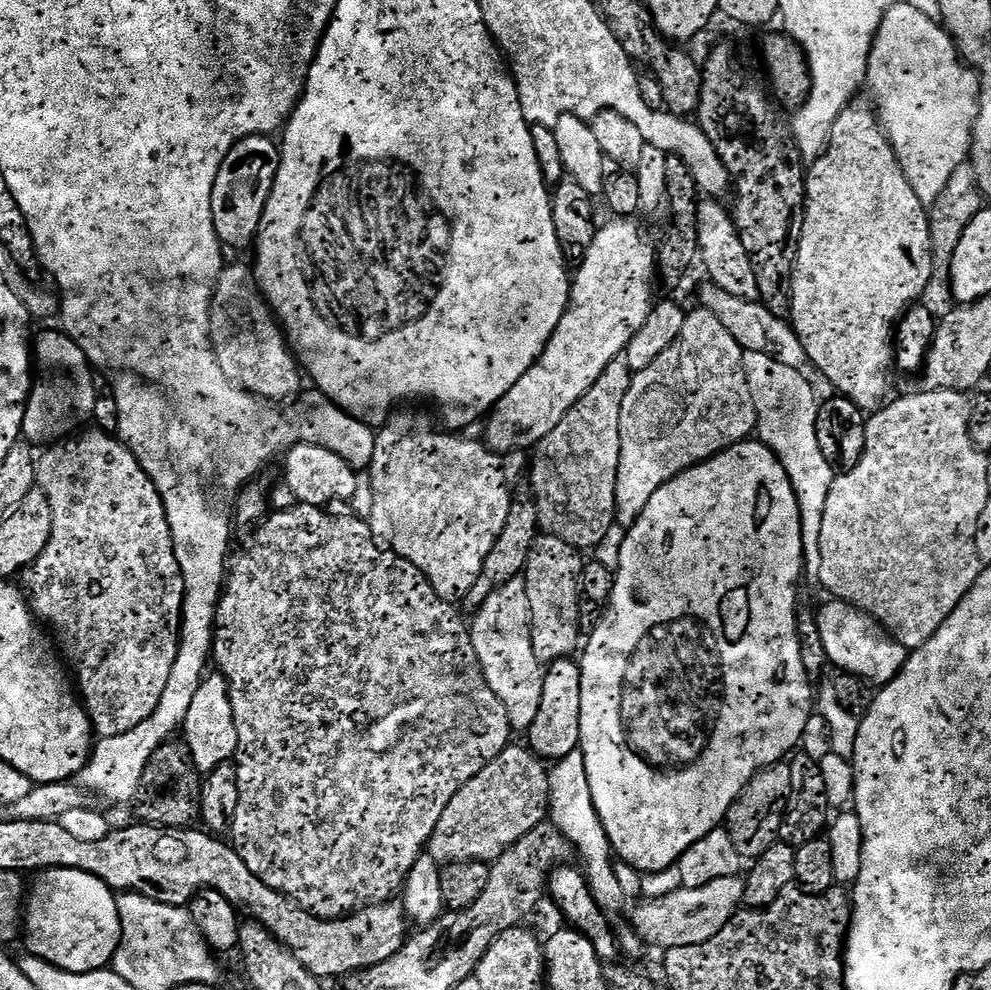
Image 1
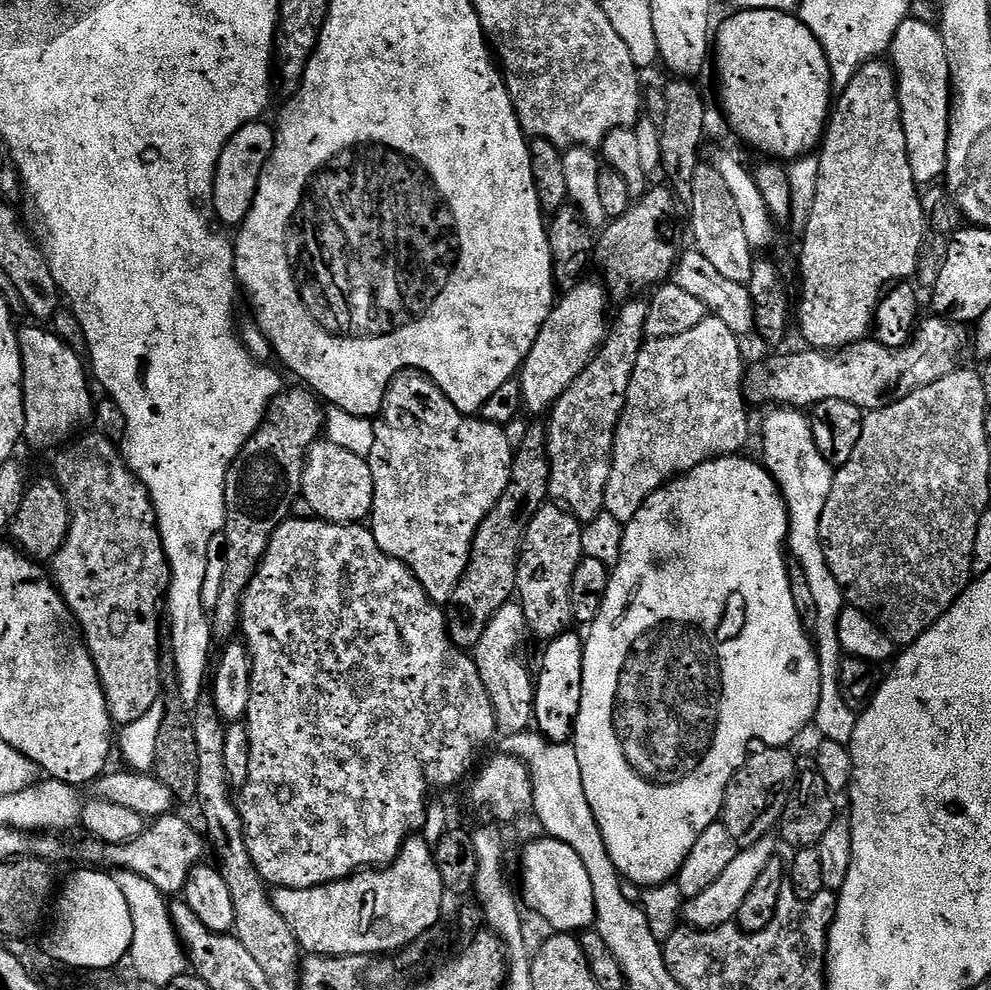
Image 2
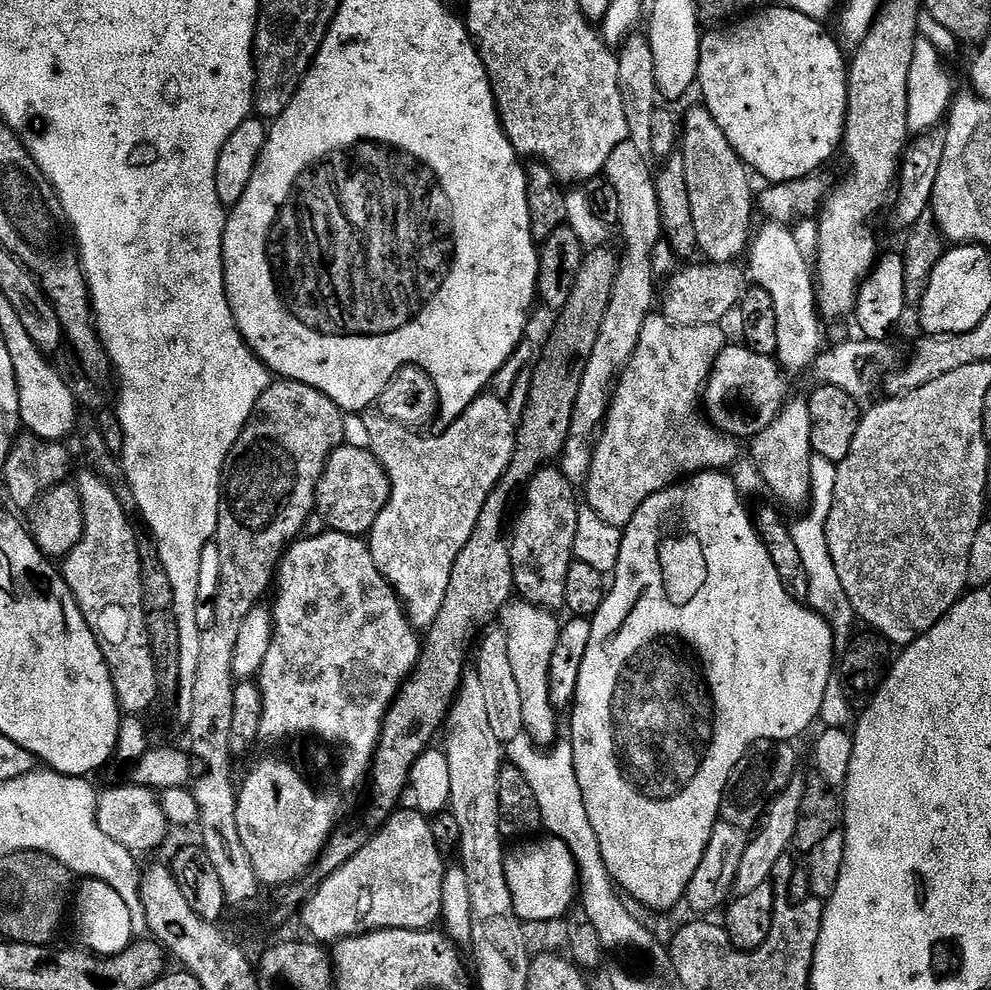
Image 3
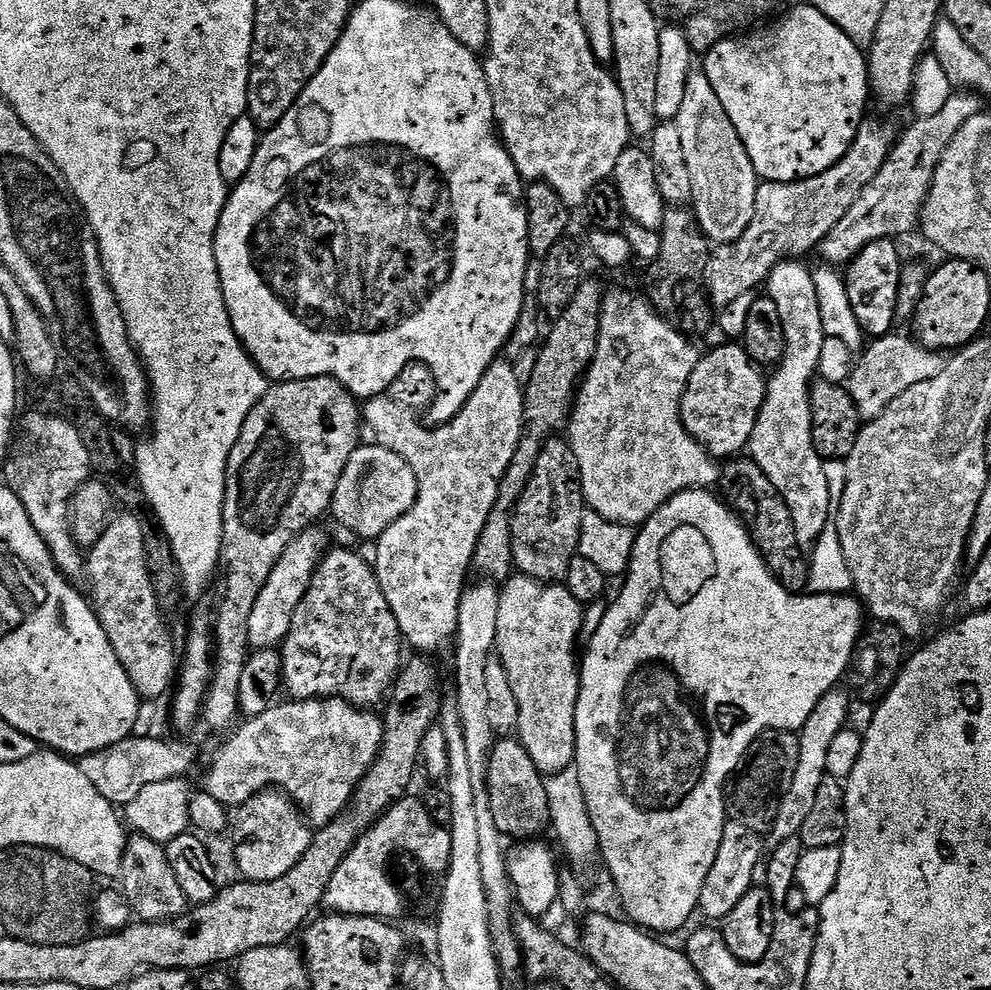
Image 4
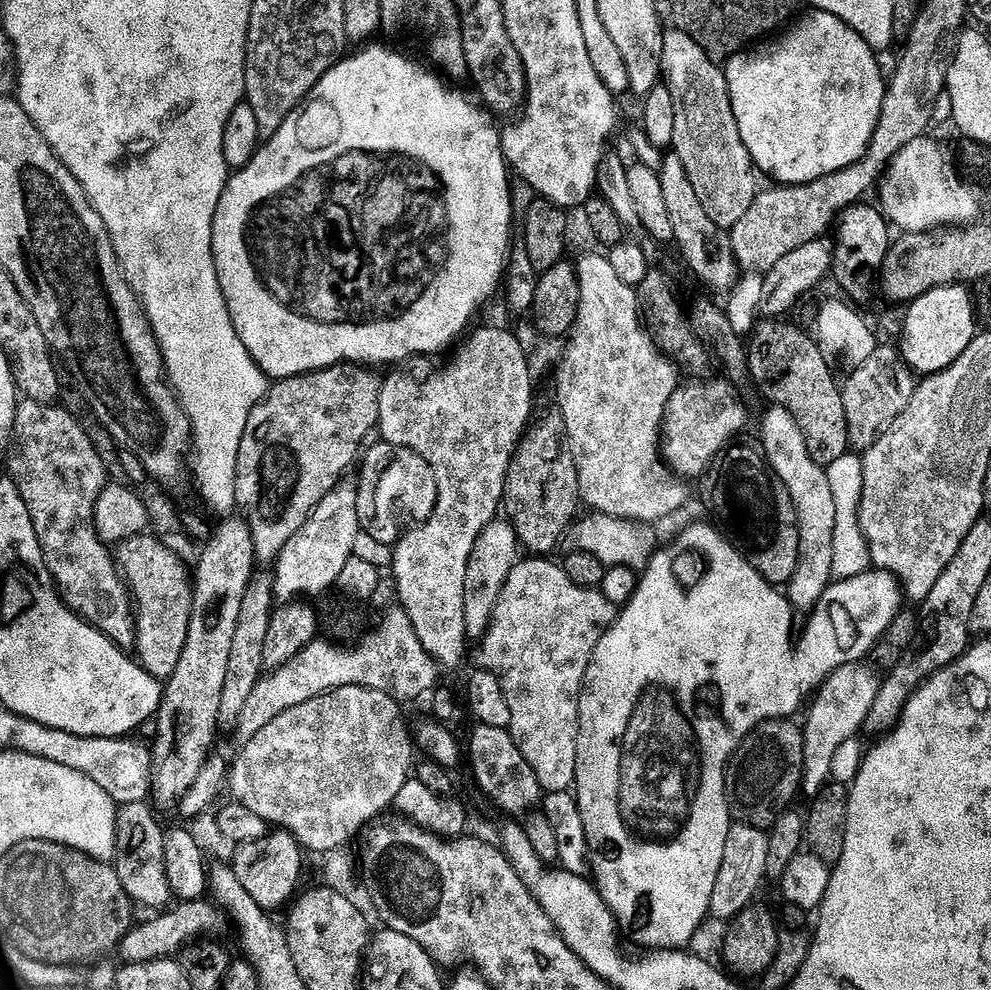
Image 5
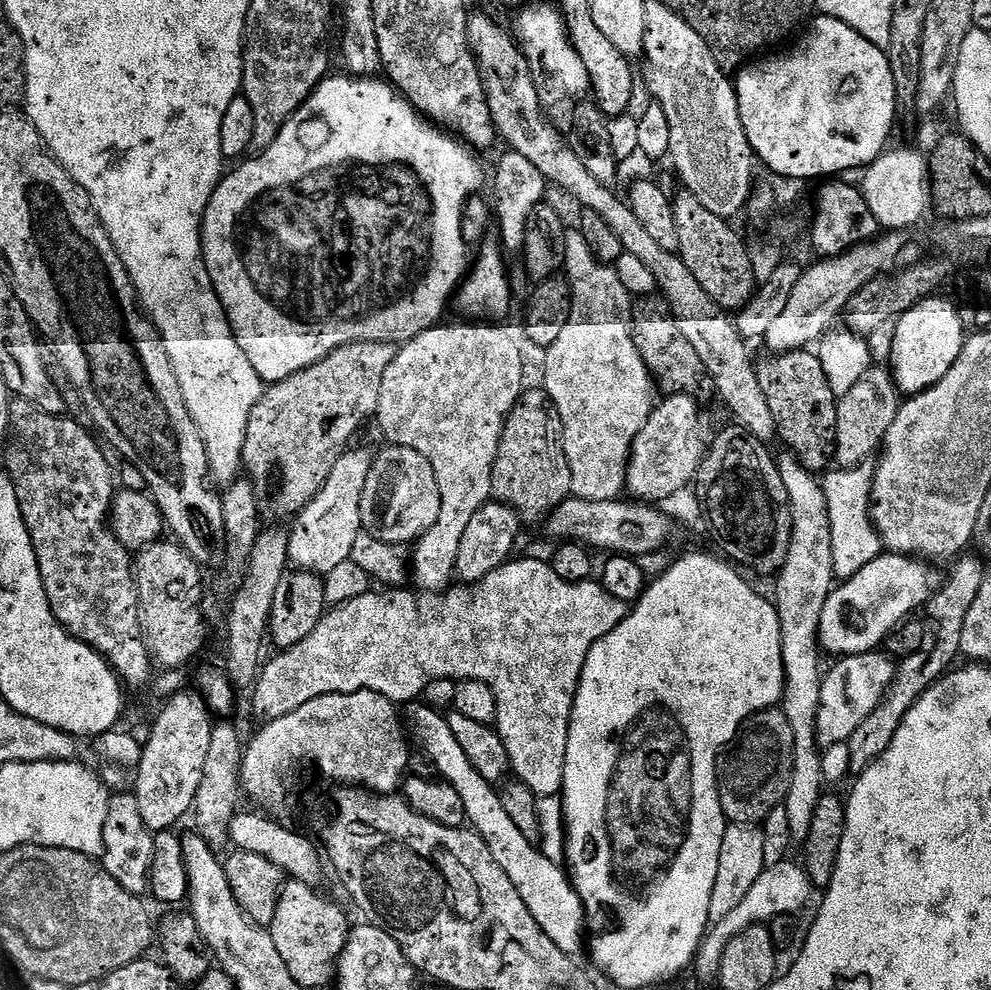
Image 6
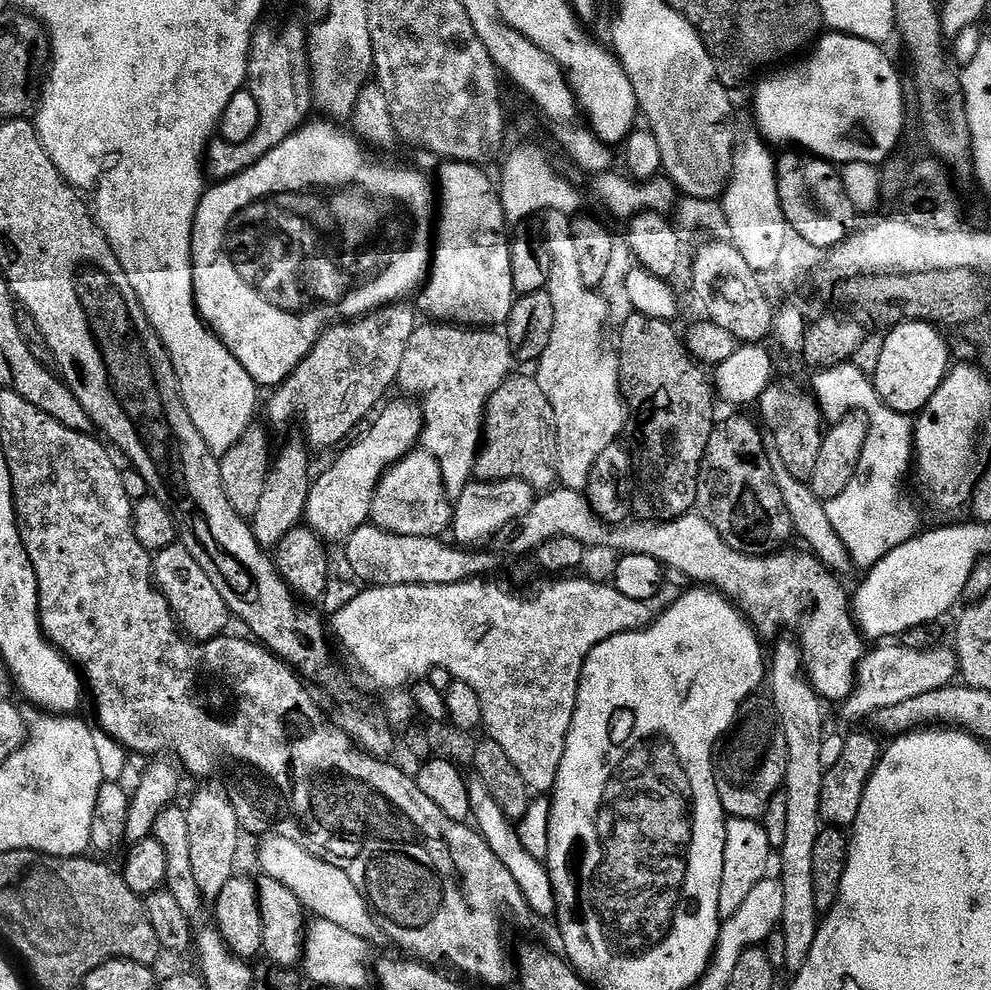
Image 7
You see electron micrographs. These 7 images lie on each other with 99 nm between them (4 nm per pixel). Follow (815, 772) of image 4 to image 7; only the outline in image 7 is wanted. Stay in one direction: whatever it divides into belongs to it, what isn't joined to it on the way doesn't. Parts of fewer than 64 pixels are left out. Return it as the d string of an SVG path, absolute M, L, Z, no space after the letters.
M891 643L875 648L873 653L867 653L860 663L857 672L857 684L851 695L841 703L844 719L854 722L865 717L874 716L882 709L900 705L930 690L949 687L957 679L959 673L959 659L953 649L938 646L926 651L916 651L903 644Z

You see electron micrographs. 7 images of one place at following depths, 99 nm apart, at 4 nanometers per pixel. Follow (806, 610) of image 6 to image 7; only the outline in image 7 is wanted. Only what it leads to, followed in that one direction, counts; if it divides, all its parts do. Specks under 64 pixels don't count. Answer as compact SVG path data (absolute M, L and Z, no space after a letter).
M795 639L784 640L770 656L770 684L772 696L776 699L775 715L780 717L780 725L786 734L788 766L782 792L788 796L787 831L785 845L778 849L779 879L784 885L786 906L780 919L780 928L784 932L784 960L799 970L806 962L814 946L816 929L822 920L814 902L814 846L822 827L820 803L825 769L822 766L822 744L826 735L824 729L825 701L816 692L808 678L804 654Z

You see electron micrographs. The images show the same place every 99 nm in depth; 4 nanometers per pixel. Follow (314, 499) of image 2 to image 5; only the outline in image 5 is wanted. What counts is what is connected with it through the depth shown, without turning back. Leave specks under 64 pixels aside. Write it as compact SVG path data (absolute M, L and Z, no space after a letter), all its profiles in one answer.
M383 442L377 444L376 453L365 451L362 463L359 465L359 468L361 467L360 485L356 488L356 494L354 493L355 512L359 520L359 527L365 537L392 546L400 539L402 530L417 522L426 521L432 516L436 505L436 479L428 463L409 448L396 448L392 444Z

